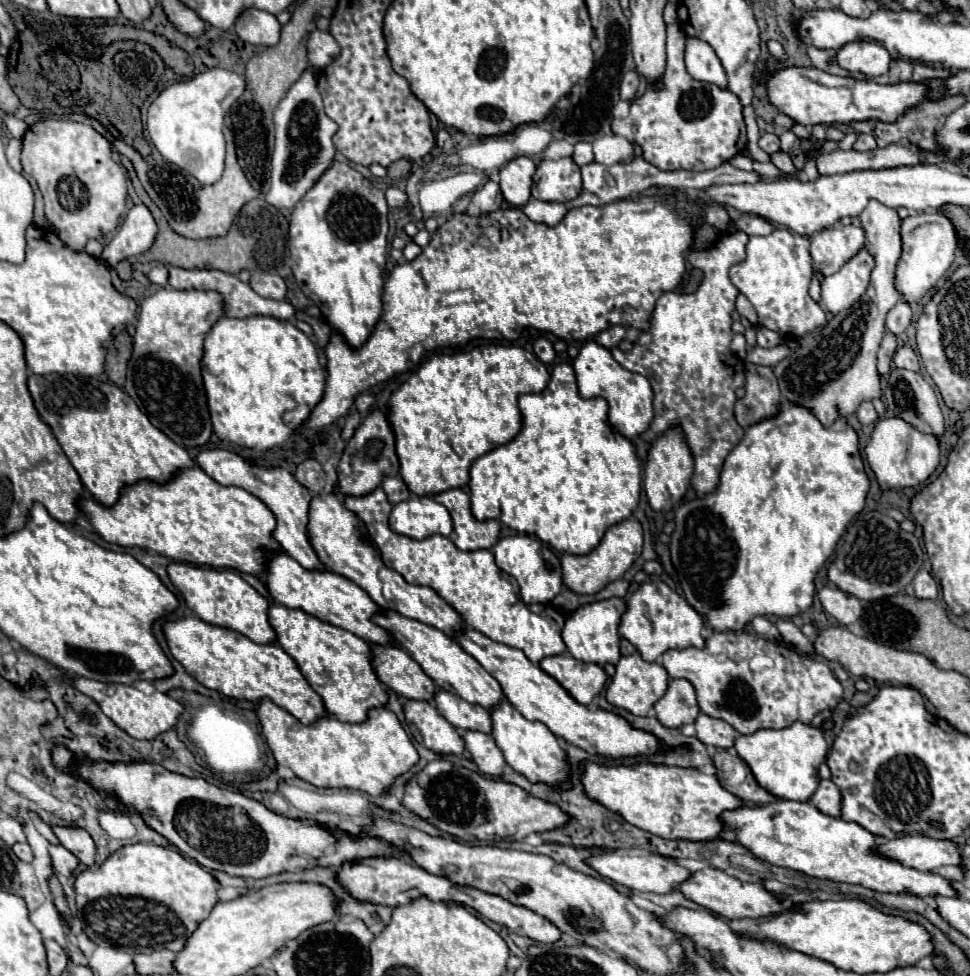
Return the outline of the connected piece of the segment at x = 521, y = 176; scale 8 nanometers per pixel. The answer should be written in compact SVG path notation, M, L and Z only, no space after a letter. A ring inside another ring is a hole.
M518 156L510 160L502 170L500 170L500 188L504 198L516 206L522 208L528 198L530 198L530 188L532 188L532 176L536 172L538 162L526 156Z

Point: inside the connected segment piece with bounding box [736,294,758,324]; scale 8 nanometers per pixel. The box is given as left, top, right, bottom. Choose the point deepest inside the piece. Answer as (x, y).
(743, 306)

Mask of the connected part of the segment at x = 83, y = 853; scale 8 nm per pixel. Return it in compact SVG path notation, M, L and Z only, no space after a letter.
M68 824L68 826L52 826L52 832L56 834L56 838L60 840L60 844L64 848L68 848L82 864L86 866L94 866L94 856L96 856L96 846L94 840L90 838L90 834L76 826L76 824Z

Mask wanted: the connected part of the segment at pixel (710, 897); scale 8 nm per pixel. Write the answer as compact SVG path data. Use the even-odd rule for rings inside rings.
M702 868L698 872L692 872L692 878L688 878L688 882L680 884L680 892L696 902L698 906L704 906L724 918L768 918L772 914L778 914L780 910L792 908L792 902L786 900L778 900L778 896L770 894L762 884L754 884L754 882L742 882L730 874L726 874L724 870L718 868Z

